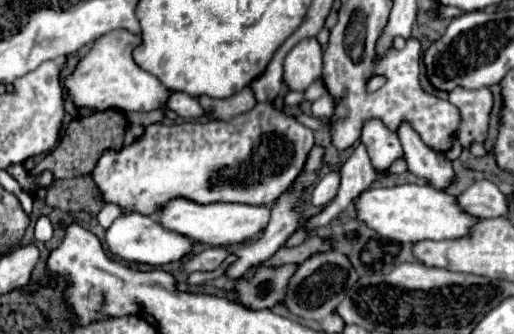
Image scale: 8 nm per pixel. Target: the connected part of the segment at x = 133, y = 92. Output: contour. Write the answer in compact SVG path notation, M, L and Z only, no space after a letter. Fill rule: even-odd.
M116 29L100 37L92 51L78 63L76 71L66 79L66 89L72 101L78 107L106 111L106 109L120 109L120 111L154 111L166 109L166 103L172 89L164 87L154 75L140 69L132 57L132 51L142 45L142 37L134 35L126 29Z

